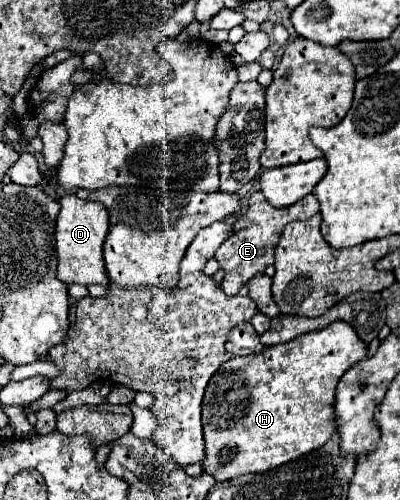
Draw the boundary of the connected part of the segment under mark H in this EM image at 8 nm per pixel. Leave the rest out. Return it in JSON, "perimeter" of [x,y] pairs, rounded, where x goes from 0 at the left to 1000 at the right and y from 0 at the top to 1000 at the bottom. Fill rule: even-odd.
{"perimeter":[[[835,642],[810,658],[760,666],[720,686],[665,694],[650,710],[580,714],[555,726],[515,782],[505,810],[515,882],[515,918],[505,926],[510,942],[540,962],[570,962],[600,950],[690,938],[805,894],[840,858],[840,850],[830,850],[830,802],[840,766],[880,734],[880,726],[905,718],[915,718],[910,682],[870,646]]]}

